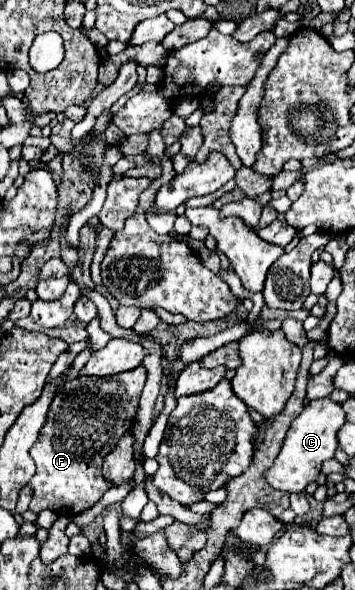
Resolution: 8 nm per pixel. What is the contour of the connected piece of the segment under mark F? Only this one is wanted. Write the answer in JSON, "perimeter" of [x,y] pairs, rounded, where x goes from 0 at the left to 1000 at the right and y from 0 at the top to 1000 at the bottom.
{"perimeter":[[[389,619],[383,625],[332,632],[321,642],[214,639],[180,653],[146,680],[113,747],[90,758],[101,802],[85,815],[96,829],[85,866],[113,869],[141,863],[163,873],[220,873],[299,836],[299,815],[282,808],[287,778],[361,734],[406,649],[411,622]]]}

